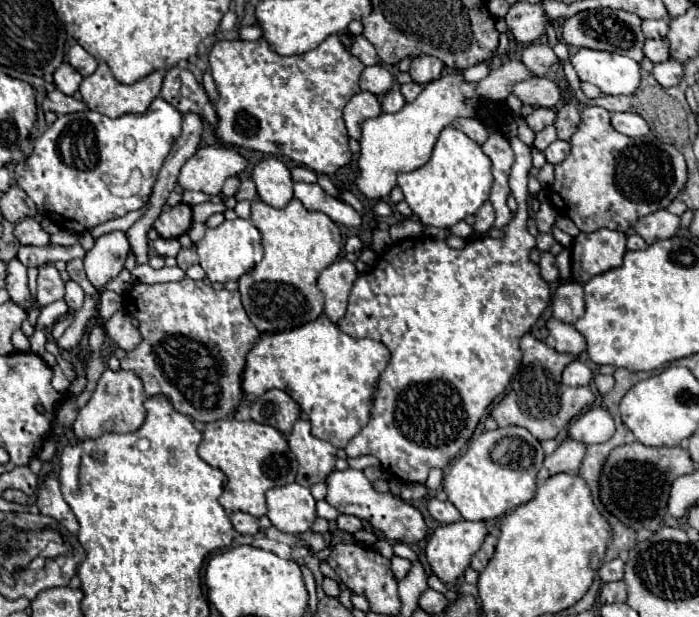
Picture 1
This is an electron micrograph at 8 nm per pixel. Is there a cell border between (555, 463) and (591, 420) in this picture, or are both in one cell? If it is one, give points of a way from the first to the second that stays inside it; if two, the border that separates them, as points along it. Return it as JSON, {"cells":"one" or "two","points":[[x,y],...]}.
{"cells":"two","points":[[566,436],[568,436],[569,438],[574,438],[578,441],[583,441],[588,447]]}

